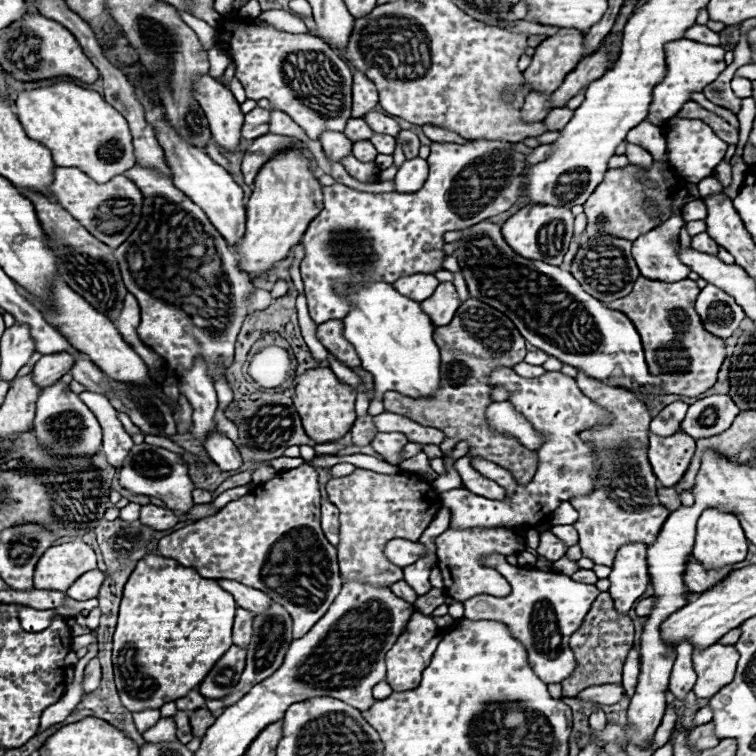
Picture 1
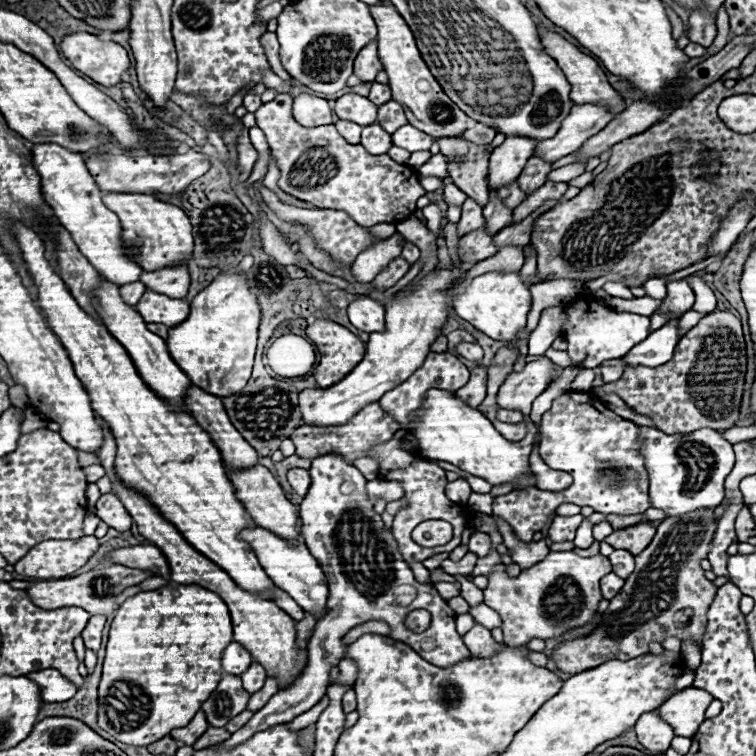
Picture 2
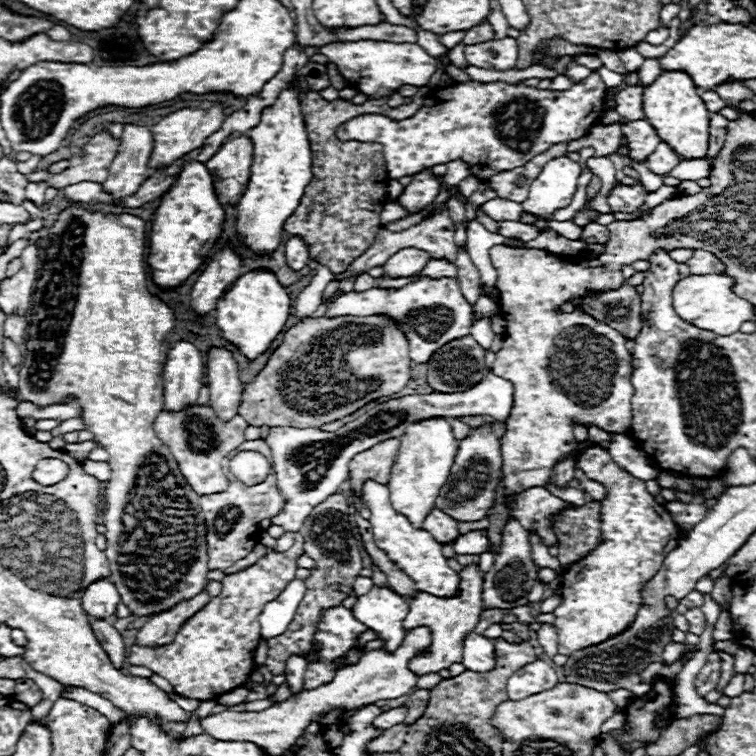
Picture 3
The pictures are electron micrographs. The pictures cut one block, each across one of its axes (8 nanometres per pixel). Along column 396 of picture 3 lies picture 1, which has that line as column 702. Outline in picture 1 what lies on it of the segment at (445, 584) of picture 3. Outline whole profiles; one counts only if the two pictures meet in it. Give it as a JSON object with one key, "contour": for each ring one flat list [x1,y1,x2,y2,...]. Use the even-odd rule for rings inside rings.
{"contour":[[708,508,696,524,694,558,702,566,730,566,746,558,748,540,734,514]]}

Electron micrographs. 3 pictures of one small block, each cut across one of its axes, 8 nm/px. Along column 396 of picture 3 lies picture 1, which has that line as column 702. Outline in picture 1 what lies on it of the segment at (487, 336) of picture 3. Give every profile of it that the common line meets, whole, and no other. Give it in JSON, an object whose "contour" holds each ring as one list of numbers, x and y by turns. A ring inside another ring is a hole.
{"contour":[[708,284,700,290,696,300,696,312,704,322,704,328,718,338,730,338,740,322,746,318,742,308,720,288]]}

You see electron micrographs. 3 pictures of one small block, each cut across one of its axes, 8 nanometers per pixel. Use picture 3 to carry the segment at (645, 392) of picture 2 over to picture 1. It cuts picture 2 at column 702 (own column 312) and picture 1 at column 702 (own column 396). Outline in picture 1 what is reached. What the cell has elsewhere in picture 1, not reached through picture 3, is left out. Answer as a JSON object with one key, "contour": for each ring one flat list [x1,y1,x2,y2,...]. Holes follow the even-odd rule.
{"contour":[[640,276,632,294,608,304,612,310,620,310,634,322,642,336,650,374,660,376,664,394,698,396,706,392,716,384,716,374,726,356,726,342,706,332,694,310,698,292,700,288,690,278,680,282,660,282]]}

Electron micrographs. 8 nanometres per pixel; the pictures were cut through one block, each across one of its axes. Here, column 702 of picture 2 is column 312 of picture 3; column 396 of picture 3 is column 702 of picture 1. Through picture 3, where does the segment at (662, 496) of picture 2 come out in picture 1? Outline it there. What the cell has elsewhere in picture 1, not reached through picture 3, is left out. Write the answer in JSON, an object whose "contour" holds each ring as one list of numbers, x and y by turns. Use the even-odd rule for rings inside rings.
{"contour":[[726,394,706,396,690,404,686,418,682,420,682,430,692,438,710,438,728,430,728,426,738,416,740,408]]}

